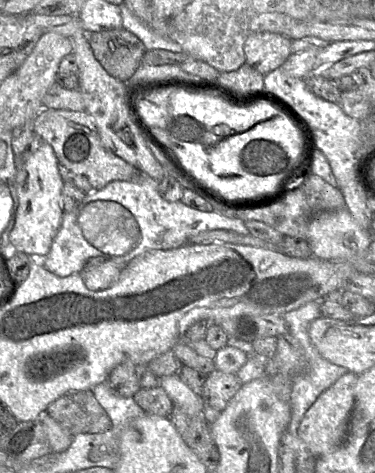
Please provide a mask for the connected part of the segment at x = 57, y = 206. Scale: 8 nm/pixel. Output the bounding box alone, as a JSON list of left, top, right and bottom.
[9,142,63,260]

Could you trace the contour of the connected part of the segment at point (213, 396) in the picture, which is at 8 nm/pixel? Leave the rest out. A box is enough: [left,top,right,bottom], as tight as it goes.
[200,369,242,411]

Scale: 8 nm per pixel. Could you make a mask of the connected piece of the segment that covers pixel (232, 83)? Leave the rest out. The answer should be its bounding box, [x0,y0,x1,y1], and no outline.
[216,63,264,98]

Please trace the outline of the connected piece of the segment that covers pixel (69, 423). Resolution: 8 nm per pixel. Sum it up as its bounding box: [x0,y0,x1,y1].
[46,389,111,436]

